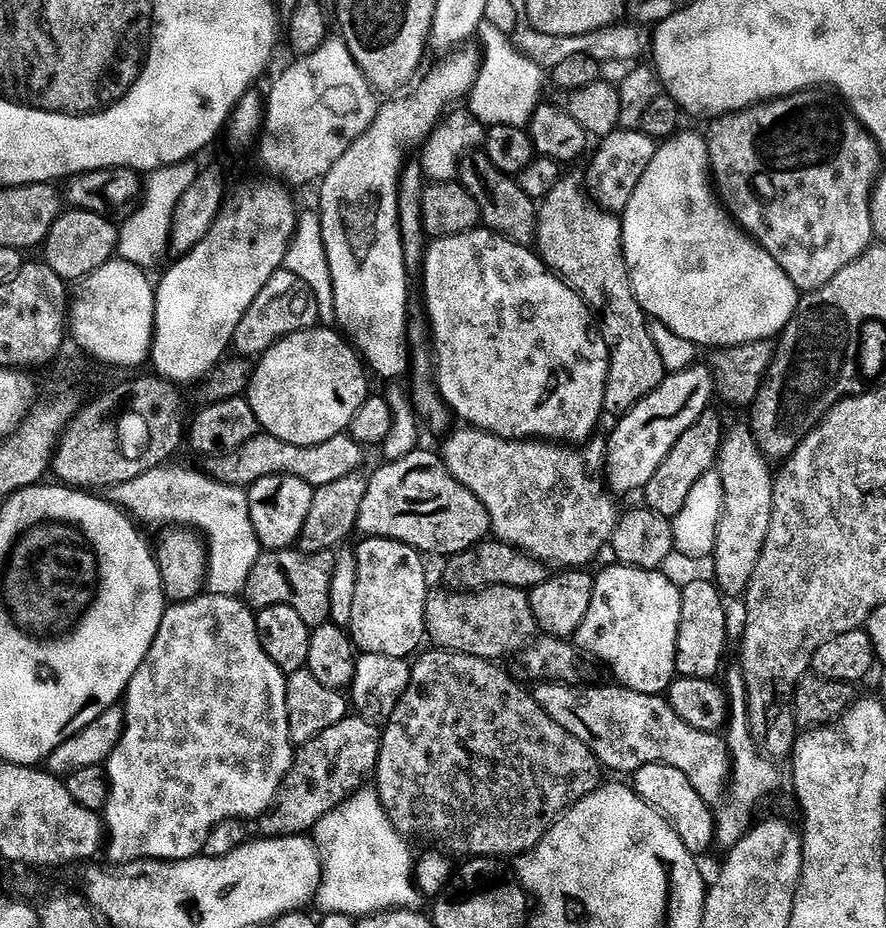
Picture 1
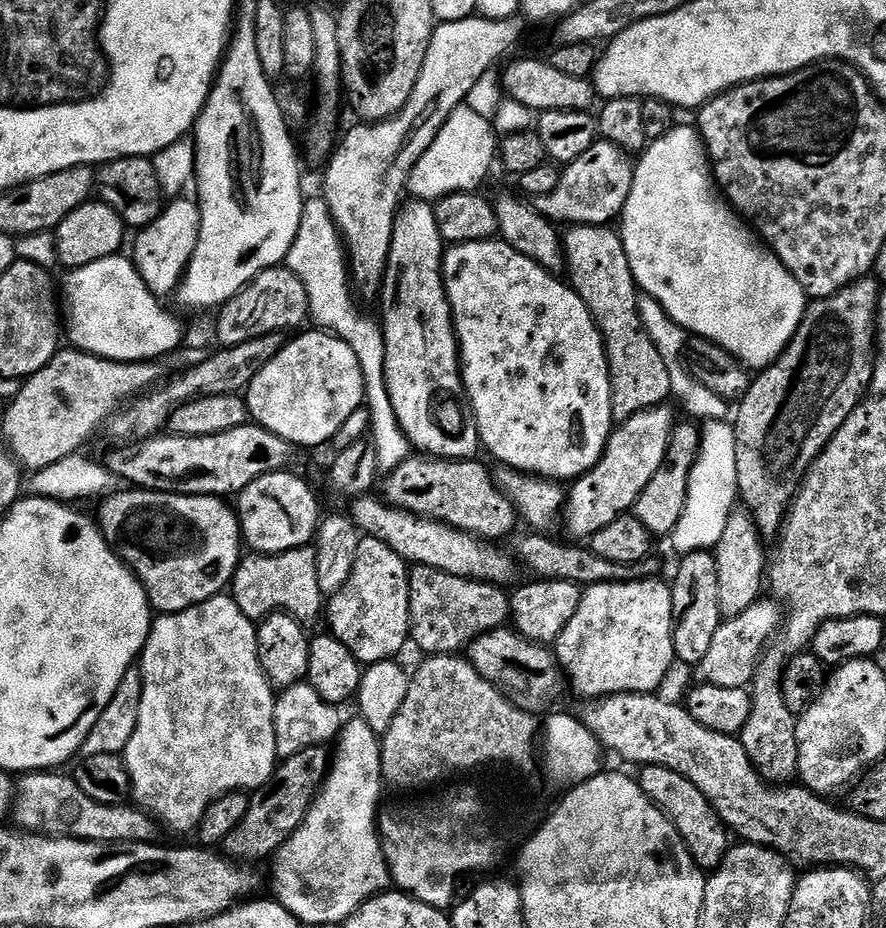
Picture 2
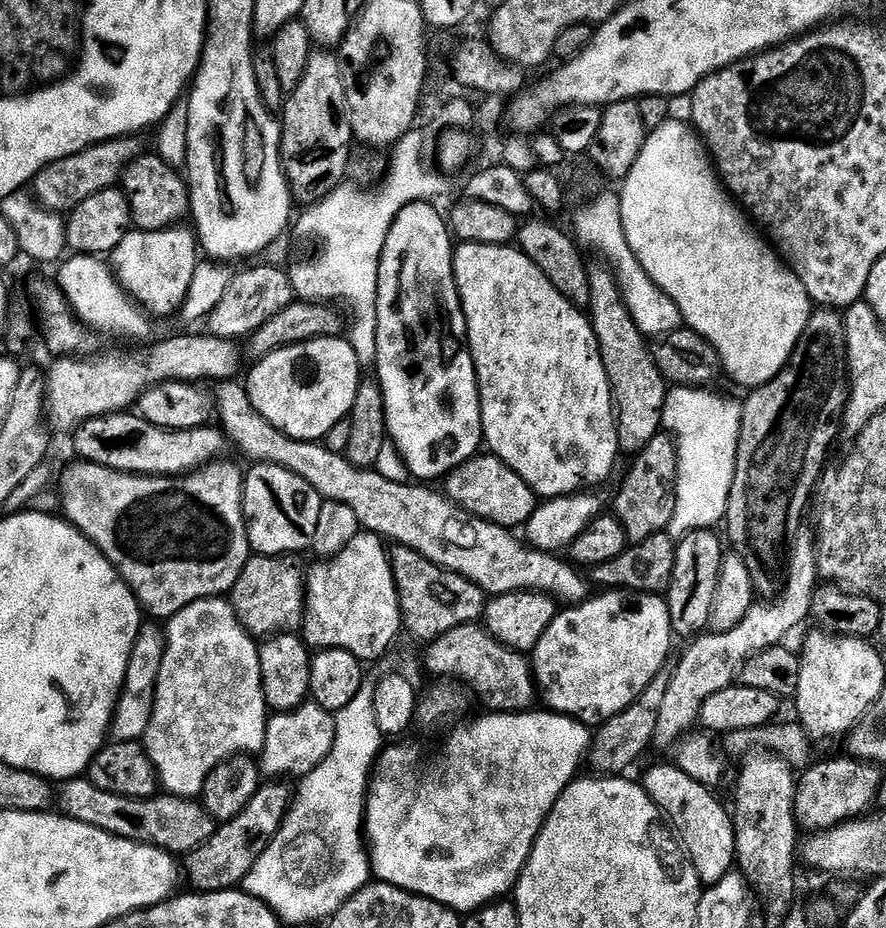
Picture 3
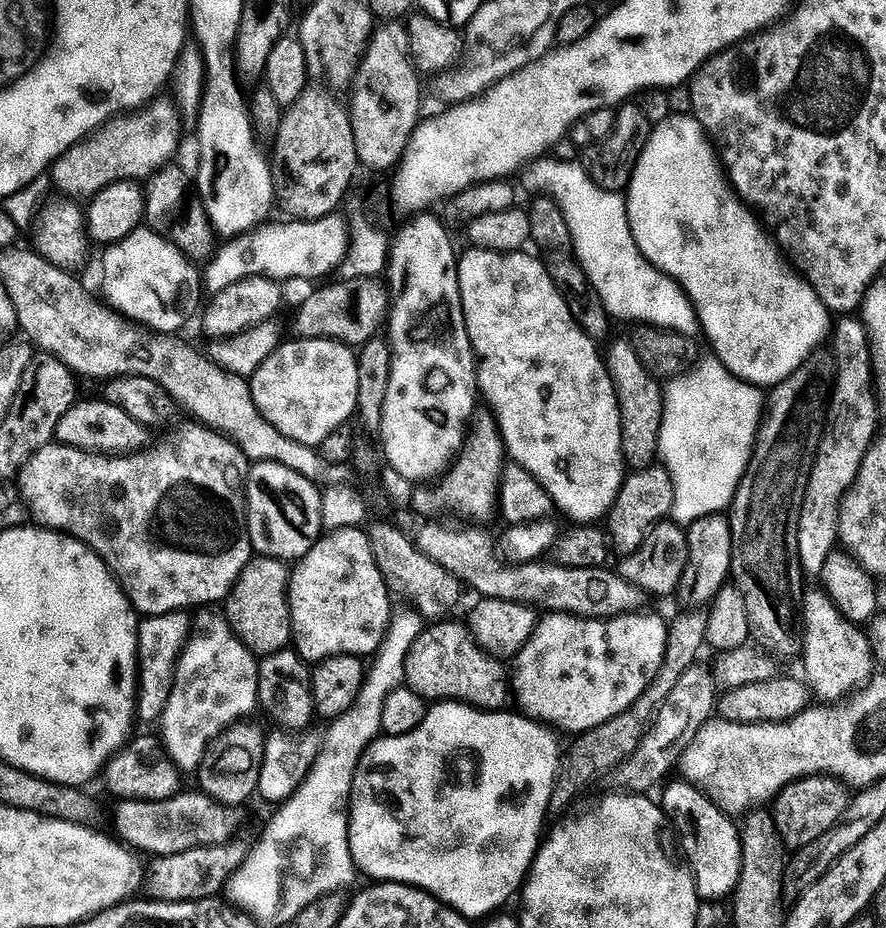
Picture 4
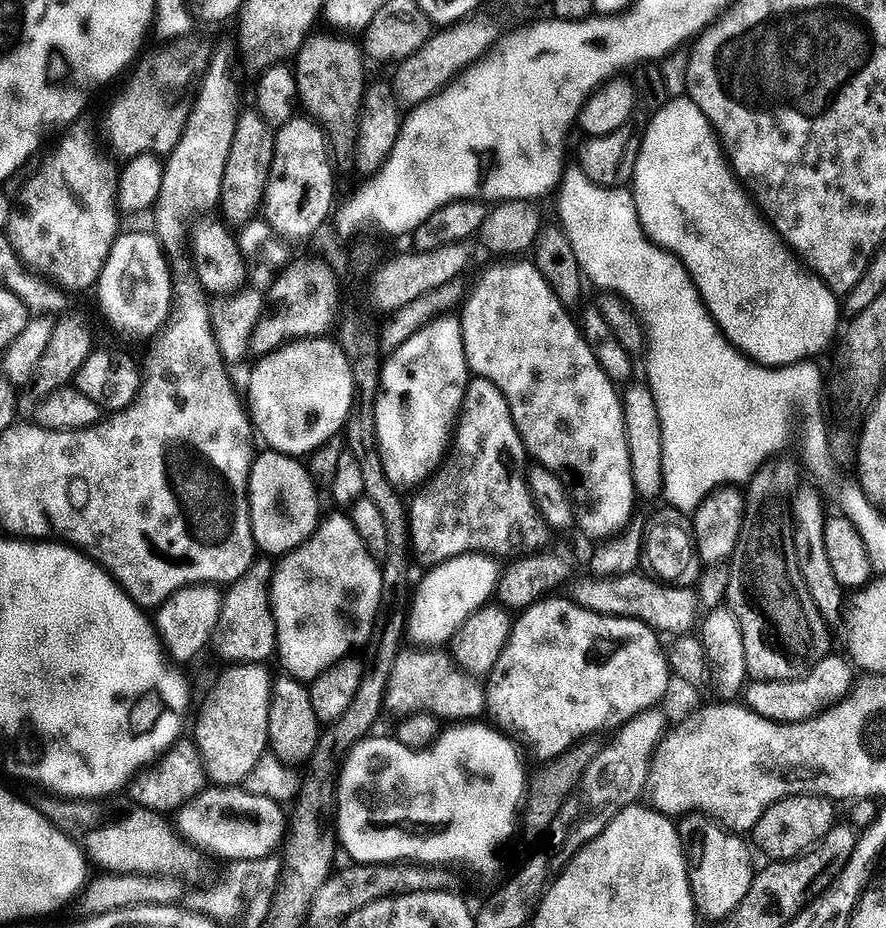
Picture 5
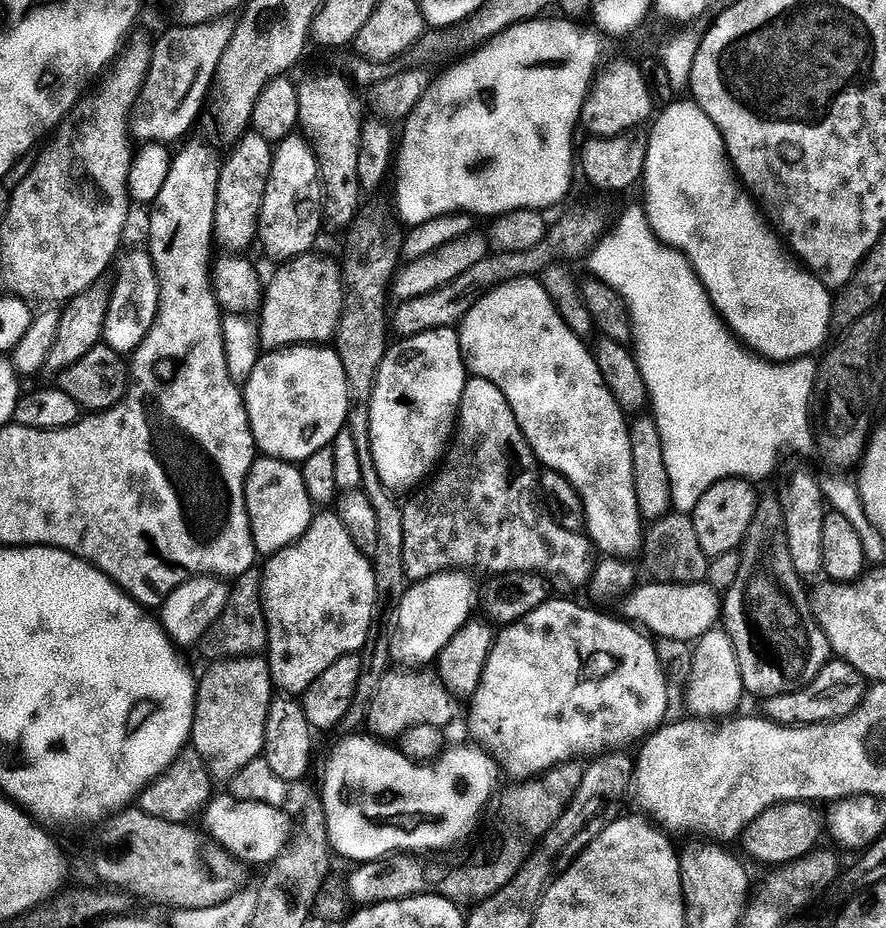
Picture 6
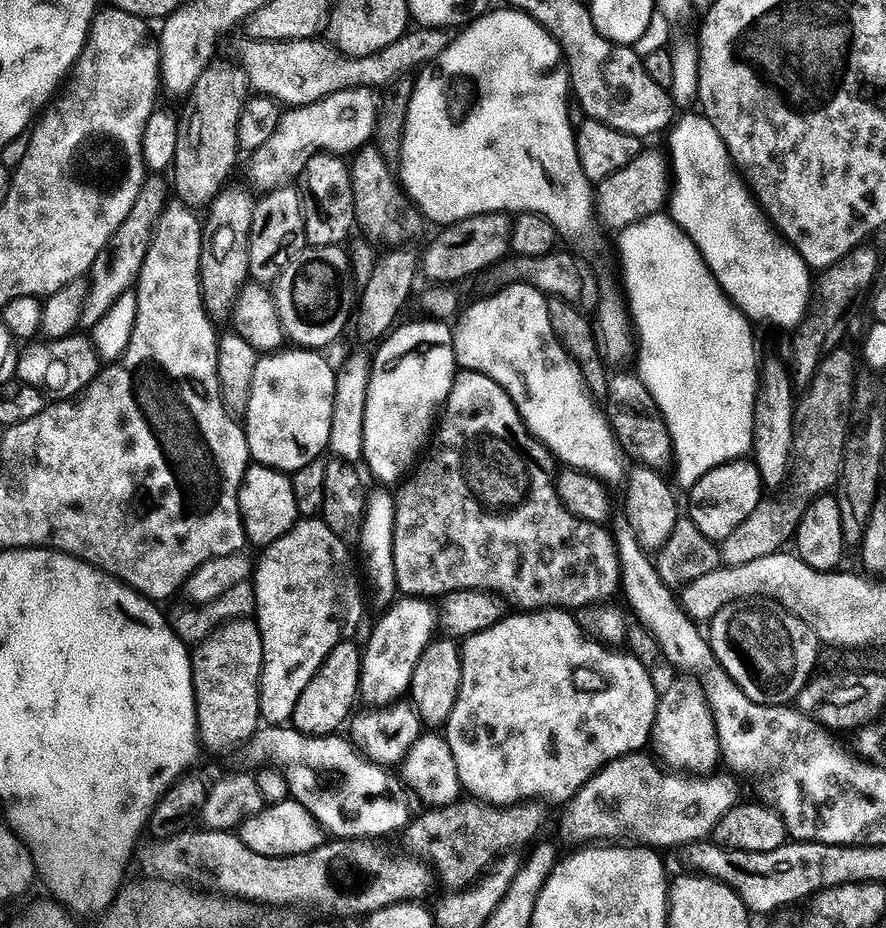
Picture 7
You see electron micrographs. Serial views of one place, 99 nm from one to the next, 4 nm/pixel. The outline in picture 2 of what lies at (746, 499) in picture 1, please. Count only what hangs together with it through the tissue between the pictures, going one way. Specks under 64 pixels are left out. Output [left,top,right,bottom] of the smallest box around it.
[714,510,766,617]

